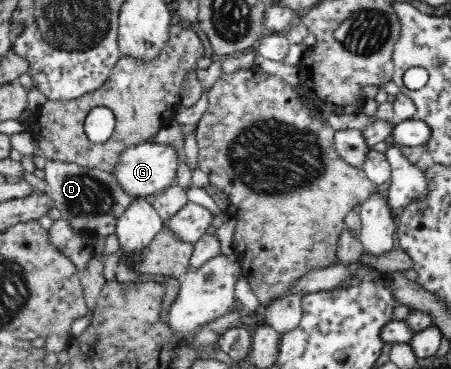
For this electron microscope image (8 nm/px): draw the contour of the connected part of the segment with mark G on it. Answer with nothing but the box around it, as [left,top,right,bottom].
[111,141,178,197]

